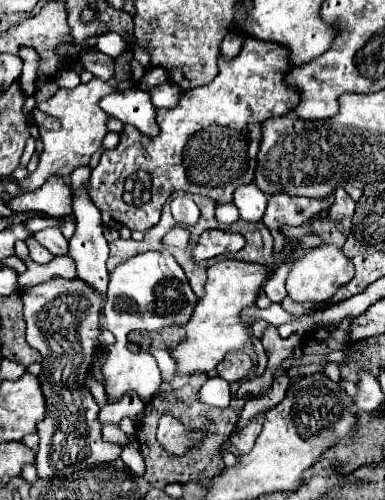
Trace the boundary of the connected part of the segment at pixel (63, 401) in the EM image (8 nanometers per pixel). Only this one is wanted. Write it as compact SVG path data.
M53 277L45 283L39 283L39 285L23 291L23 317L27 323L25 339L43 357L43 363L41 363L43 373L39 375L39 379L43 385L47 415L37 425L37 431L41 435L41 443L39 443L37 461L35 461L37 475L41 479L61 479L61 475L71 475L75 471L89 467L89 465L115 461L115 459L119 459L119 455L123 451L121 445L103 441L101 425L97 421L99 407L97 407L93 395L89 393L89 389L83 385L83 379L91 367L93 355L101 347L101 343L99 343L99 333L101 333L99 317L101 317L103 305L105 305L105 299L99 295L99 291L93 291L93 287L89 287L89 283L85 283L77 277L71 281L63 279L63 277Z

